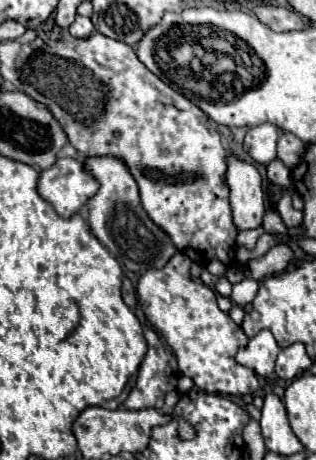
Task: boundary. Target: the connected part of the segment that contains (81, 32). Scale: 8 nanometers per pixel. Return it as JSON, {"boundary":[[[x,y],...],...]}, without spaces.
{"boundary":[[[77,16],[77,20],[71,24],[69,32],[75,36],[75,38],[89,38],[91,32],[93,32],[93,24],[87,16]]]}

